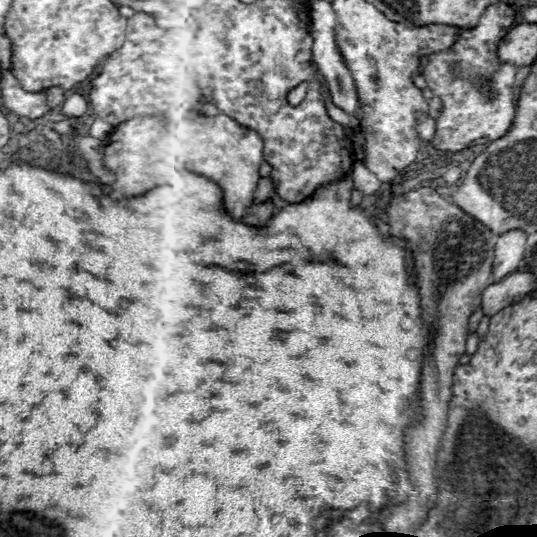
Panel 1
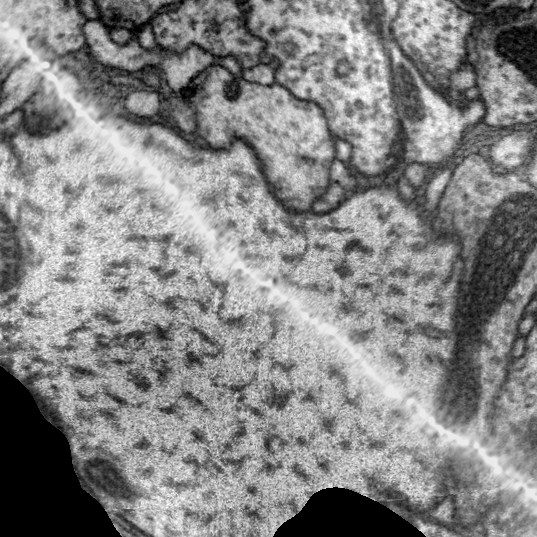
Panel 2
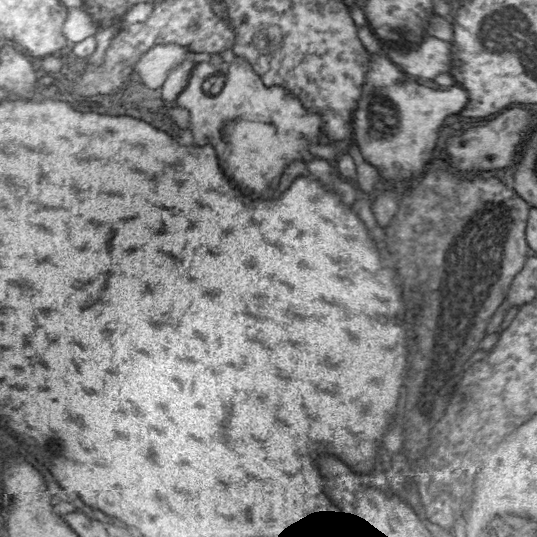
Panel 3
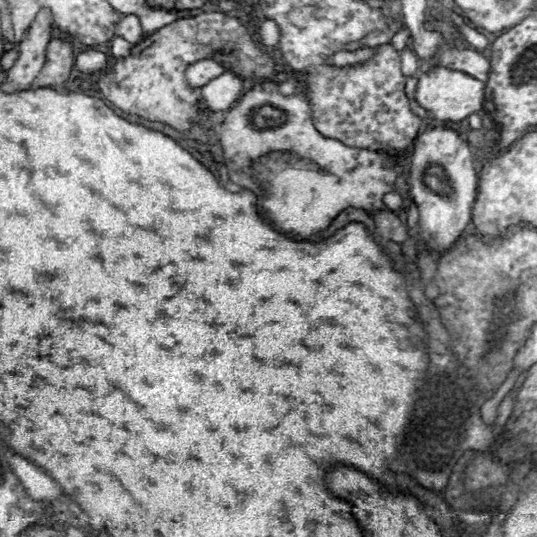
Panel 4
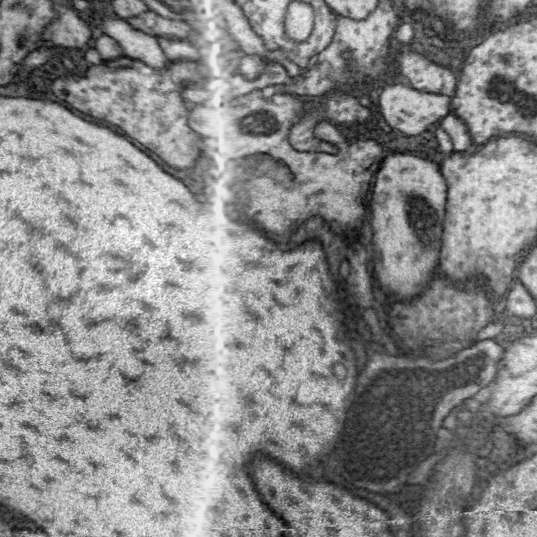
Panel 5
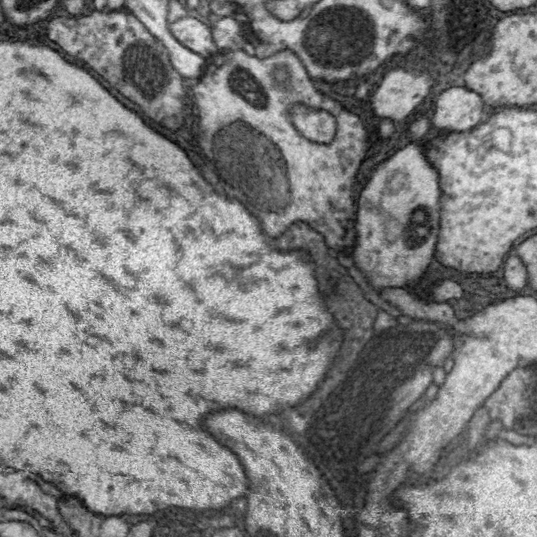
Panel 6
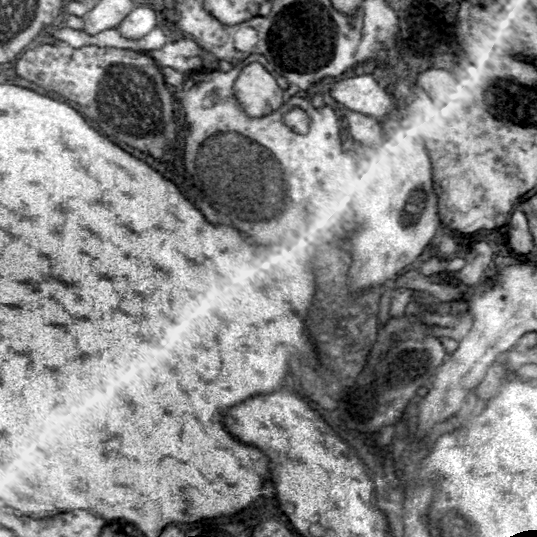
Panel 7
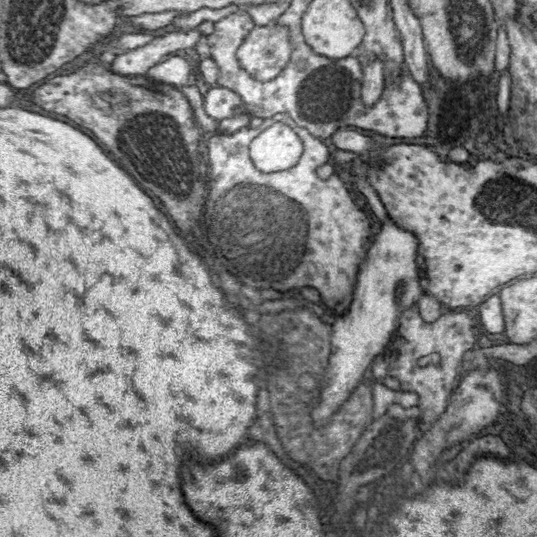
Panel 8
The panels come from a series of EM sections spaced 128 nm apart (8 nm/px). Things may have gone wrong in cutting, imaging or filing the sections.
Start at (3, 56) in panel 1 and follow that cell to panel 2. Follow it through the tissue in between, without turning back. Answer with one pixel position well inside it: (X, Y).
(88, 3)

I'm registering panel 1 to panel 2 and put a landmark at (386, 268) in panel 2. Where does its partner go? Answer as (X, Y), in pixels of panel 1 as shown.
(332, 295)

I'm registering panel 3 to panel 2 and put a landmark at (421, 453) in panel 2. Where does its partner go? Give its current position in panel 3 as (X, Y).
(377, 435)

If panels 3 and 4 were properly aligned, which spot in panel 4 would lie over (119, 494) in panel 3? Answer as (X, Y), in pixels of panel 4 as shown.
(143, 526)

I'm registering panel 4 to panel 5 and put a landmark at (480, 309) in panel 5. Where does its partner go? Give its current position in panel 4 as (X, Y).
(526, 275)

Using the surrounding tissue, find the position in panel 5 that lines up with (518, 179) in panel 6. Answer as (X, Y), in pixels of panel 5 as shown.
(514, 189)

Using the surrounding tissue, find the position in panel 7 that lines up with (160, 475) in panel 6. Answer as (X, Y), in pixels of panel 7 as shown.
(204, 492)

